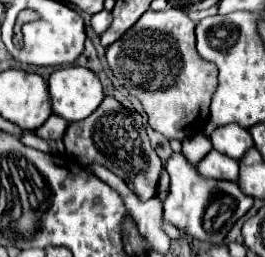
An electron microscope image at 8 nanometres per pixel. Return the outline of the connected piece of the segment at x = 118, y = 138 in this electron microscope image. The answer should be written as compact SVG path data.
M106 96L104 102L98 106L98 112L94 112L94 116L88 116L78 124L68 126L64 134L64 146L66 152L74 156L82 166L102 164L104 168L120 176L140 200L150 200L156 196L162 160L150 146L146 126L148 122L142 114L126 110L114 96Z

